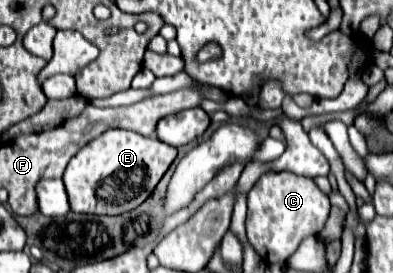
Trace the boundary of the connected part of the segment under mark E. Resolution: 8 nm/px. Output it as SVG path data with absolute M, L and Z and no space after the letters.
M108 130L86 144L66 166L62 176L70 210L82 214L124 214L138 208L156 188L172 160L176 148L158 138L138 136L128 130Z

